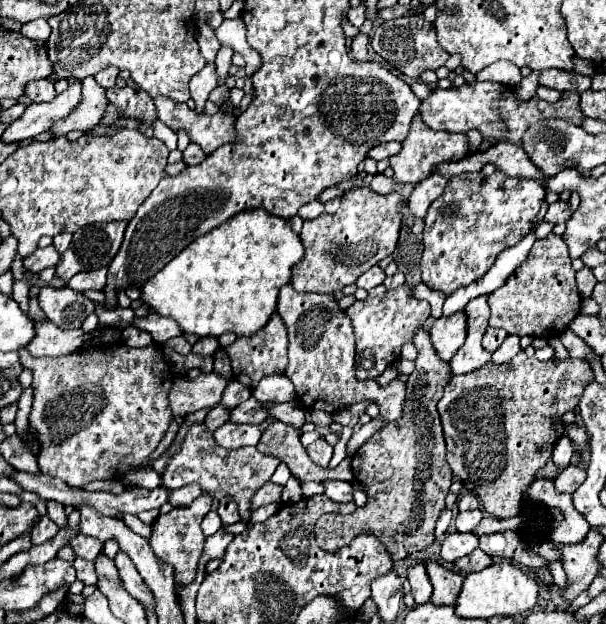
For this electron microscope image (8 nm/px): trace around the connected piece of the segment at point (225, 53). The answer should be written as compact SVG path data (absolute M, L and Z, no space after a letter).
M220 46L218 54L216 54L216 70L220 72L220 84L224 84L228 78L228 70L232 66L232 60L230 60L232 54L234 54L234 50L230 46Z

